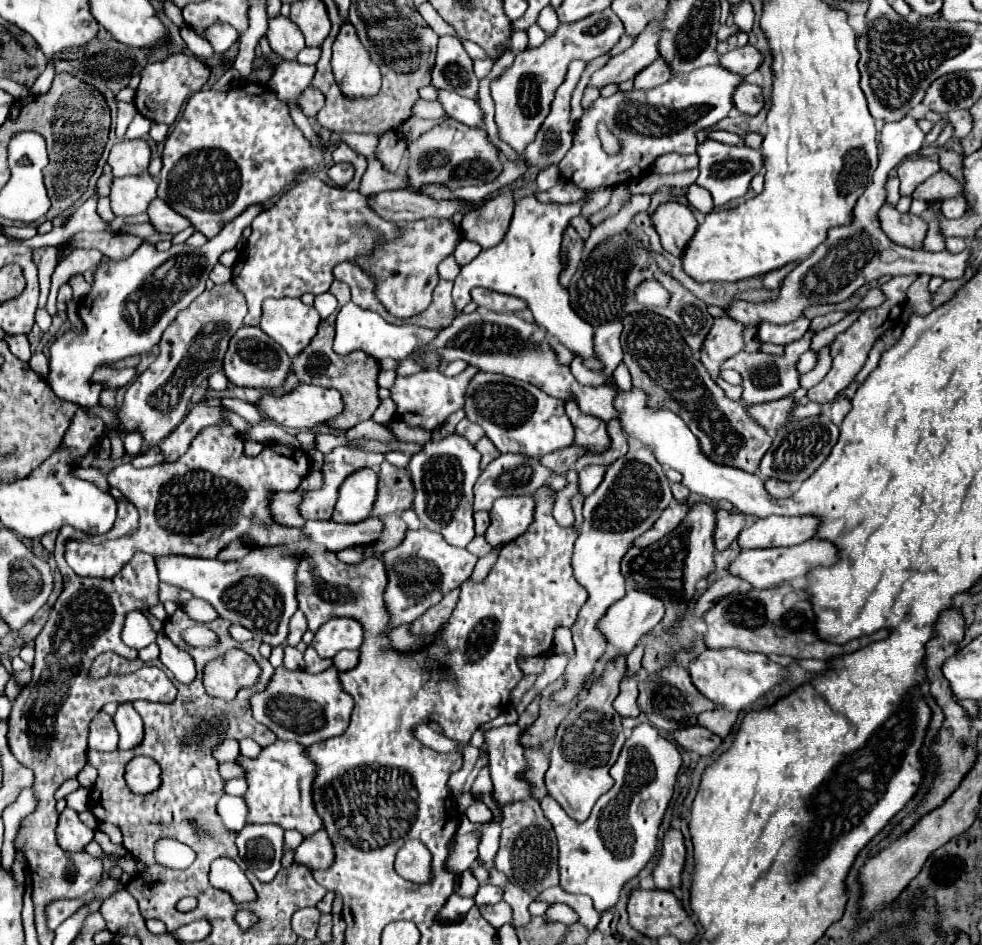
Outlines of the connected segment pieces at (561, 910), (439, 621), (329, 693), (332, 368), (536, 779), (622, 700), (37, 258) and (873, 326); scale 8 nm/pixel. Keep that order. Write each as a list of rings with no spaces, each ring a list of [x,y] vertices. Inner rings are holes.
[[[550,904],[546,914],[544,914],[550,922],[562,922],[562,924],[574,924],[578,922],[578,916],[572,908],[568,908],[566,904]]]
[[[458,588],[454,592],[450,592],[450,594],[446,594],[440,604],[426,610],[418,620],[414,620],[410,624],[410,632],[416,634],[416,636],[426,636],[426,634],[434,636],[448,622],[454,606],[458,604],[458,594],[460,594]]]
[[[280,666],[274,670],[268,686],[250,696],[250,710],[256,722],[268,726],[278,740],[292,740],[306,748],[320,740],[328,740],[330,736],[340,736],[350,722],[350,706],[354,706],[354,700],[342,692],[338,684],[338,670],[334,666],[318,674],[286,670]]]
[[[330,314],[326,320],[322,320],[322,328],[318,330],[318,336],[310,342],[310,348],[306,348],[306,352],[298,354],[292,364],[294,364],[294,374],[298,376],[298,380],[302,384],[316,384],[322,388],[336,388],[342,392],[342,400],[346,404],[346,412],[342,412],[342,416],[338,416],[338,420],[332,420],[330,426],[334,428],[352,428],[354,424],[368,420],[374,410],[380,406],[380,398],[378,398],[378,374],[380,374],[380,364],[372,358],[366,356],[364,352],[352,352],[346,356],[340,356],[332,350],[332,342],[334,342],[334,320],[336,314]]]
[[[530,748],[526,750],[526,762],[530,764],[530,772],[526,772],[526,780],[534,784],[532,796],[536,800],[542,800],[548,794],[544,786],[544,772],[548,770],[548,754],[542,748]]]
[[[638,674],[624,676],[620,682],[620,694],[614,700],[614,708],[620,716],[636,718],[640,714],[640,708],[636,704],[638,700]]]
[[[50,246],[50,248],[34,250],[34,252],[32,252],[32,260],[34,260],[34,264],[38,266],[40,274],[44,276],[44,288],[40,288],[40,290],[42,290],[42,294],[46,296],[48,290],[50,290],[50,276],[52,276],[52,272],[54,272],[56,264],[58,264],[58,248],[56,248],[56,246]]]
[[[908,274],[908,276],[894,276],[890,278],[886,284],[880,286],[880,290],[884,292],[886,300],[878,306],[878,308],[868,308],[864,310],[858,320],[844,332],[840,332],[836,336],[836,340],[832,342],[830,346],[830,356],[832,356],[832,368],[830,372],[824,376],[824,380],[820,384],[816,384],[814,388],[808,390],[808,400],[810,402],[816,402],[816,404],[826,404],[826,402],[832,402],[836,398],[836,394],[840,390],[844,390],[852,380],[854,376],[862,370],[866,358],[868,358],[868,352],[872,348],[872,344],[888,330],[896,324],[898,316],[902,314],[902,308],[904,308],[904,302],[906,302],[906,290],[908,286],[918,278],[918,274]]]

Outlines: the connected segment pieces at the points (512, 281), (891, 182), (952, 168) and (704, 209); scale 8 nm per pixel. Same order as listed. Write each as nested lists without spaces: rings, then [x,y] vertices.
[[[534,196],[518,200],[510,228],[502,238],[502,242],[496,244],[496,248],[492,250],[482,250],[472,260],[472,264],[462,268],[460,276],[454,280],[452,298],[456,310],[462,312],[462,308],[472,300],[470,290],[476,286],[518,296],[528,304],[538,326],[544,326],[548,334],[556,336],[560,344],[564,344],[574,356],[582,358],[582,364],[586,368],[594,372],[602,372],[604,364],[596,358],[594,352],[594,328],[572,310],[568,290],[562,288],[558,280],[562,272],[562,260],[560,260],[562,232],[566,230],[570,220],[578,216],[584,202],[586,200],[580,200],[576,204],[542,204]]]
[[[888,176],[888,182],[886,182],[886,192],[888,192],[886,202],[890,202],[890,204],[898,204],[898,198],[900,198],[900,190],[898,190],[898,186],[900,186],[900,180],[898,180],[896,176]]]
[[[936,148],[936,154],[938,154],[938,162],[940,162],[942,170],[950,172],[950,174],[962,184],[962,192],[964,192],[964,174],[962,174],[964,154],[952,152],[952,150],[948,150],[948,148]]]
[[[692,184],[692,186],[688,188],[686,198],[688,198],[690,206],[696,208],[698,212],[702,212],[702,214],[708,214],[708,212],[714,208],[714,204],[712,204],[712,196],[710,196],[704,188],[700,188],[698,184]]]

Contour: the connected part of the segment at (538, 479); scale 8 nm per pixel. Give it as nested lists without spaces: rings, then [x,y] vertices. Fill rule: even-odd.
[[[502,454],[494,462],[490,462],[486,466],[486,470],[480,474],[480,478],[474,486],[474,510],[490,510],[494,500],[502,498],[502,496],[522,496],[522,494],[532,496],[542,484],[548,482],[550,474],[552,472],[546,472],[546,468],[542,468],[542,464],[538,464],[538,460],[534,460],[534,458]]]

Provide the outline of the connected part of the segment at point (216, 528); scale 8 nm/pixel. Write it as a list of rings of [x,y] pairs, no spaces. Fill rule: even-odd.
[[[216,424],[212,428],[204,428],[190,444],[186,456],[172,464],[156,464],[150,468],[134,468],[130,462],[124,462],[110,470],[108,484],[118,488],[140,512],[140,528],[132,536],[124,536],[118,540],[106,540],[100,544],[70,540],[66,544],[66,562],[80,576],[114,576],[122,564],[134,556],[134,552],[142,550],[148,554],[184,554],[184,556],[200,556],[200,558],[216,558],[216,554],[226,548],[236,538],[250,538],[250,528],[254,524],[256,512],[252,508],[268,510],[270,514],[270,494],[278,490],[294,490],[298,488],[298,480],[303,480],[310,469],[308,454],[300,448],[290,448],[284,444],[268,444],[258,456],[244,454],[244,440],[230,424]]]

